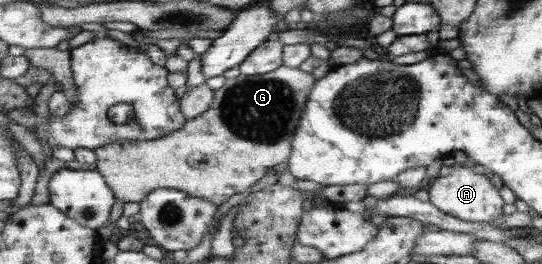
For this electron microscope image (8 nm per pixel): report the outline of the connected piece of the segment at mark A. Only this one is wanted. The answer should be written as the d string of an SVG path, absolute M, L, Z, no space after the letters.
M455 164L448 175L436 178L434 183L428 188L429 200L445 212L469 222L491 222L497 221L504 216L504 206L506 205L499 194L499 189L495 188L491 180L484 176L482 171L476 166L465 164Z

